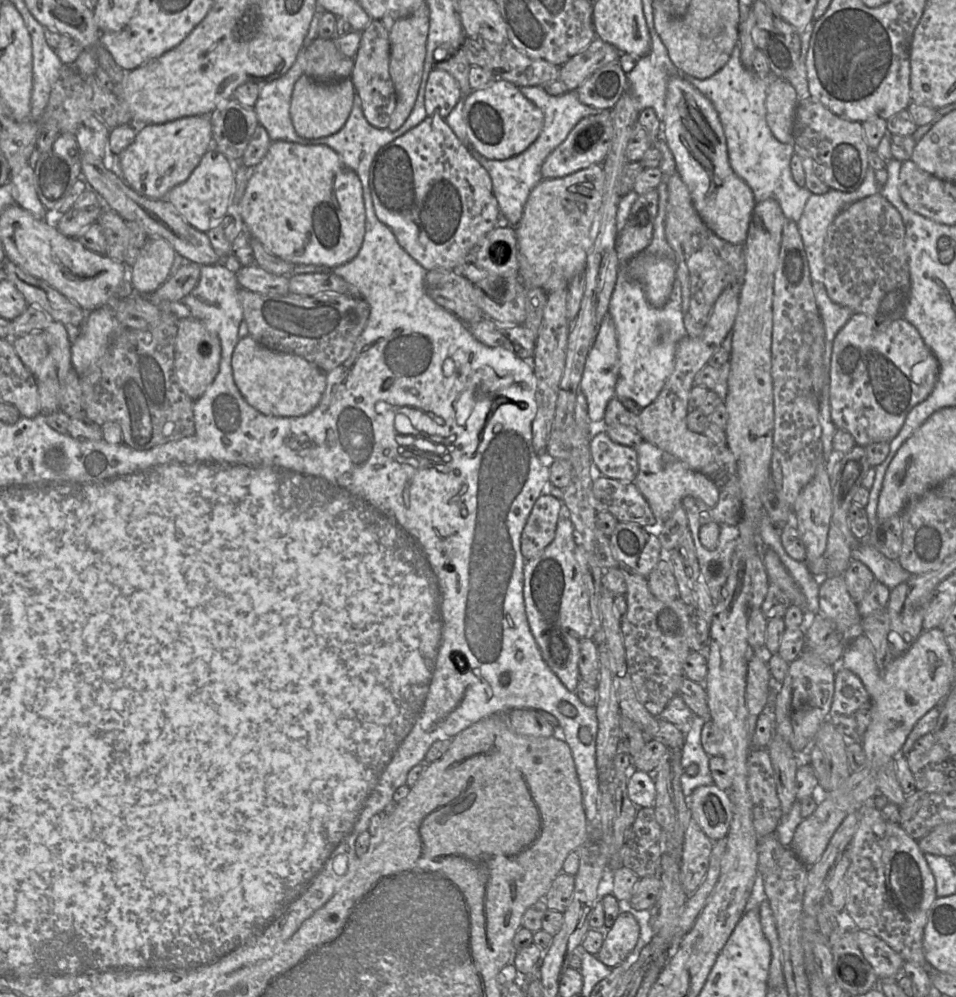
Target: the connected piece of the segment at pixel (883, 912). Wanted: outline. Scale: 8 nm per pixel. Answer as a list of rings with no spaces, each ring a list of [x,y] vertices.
[[[871,802],[865,803],[859,810],[860,813],[860,824],[853,836],[852,841],[850,842],[847,851],[850,857],[850,866],[848,869],[848,899],[846,908],[844,910],[846,915],[846,920],[849,922],[851,927],[856,927],[860,931],[871,933],[878,938],[886,942],[894,951],[896,951],[904,961],[909,961],[920,967],[923,967],[929,971],[928,963],[924,956],[923,950],[923,934],[924,927],[927,922],[928,912],[932,906],[936,896],[935,888],[935,879],[934,876],[925,861],[924,855],[920,850],[916,840],[912,839],[909,835],[906,834],[900,823],[889,823],[882,817],[882,812],[872,805]]]

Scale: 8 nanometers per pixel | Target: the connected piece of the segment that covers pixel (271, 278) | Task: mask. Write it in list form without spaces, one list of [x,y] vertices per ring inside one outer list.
[[[256,264],[235,269],[241,288],[263,295],[289,294],[289,276],[275,275]]]

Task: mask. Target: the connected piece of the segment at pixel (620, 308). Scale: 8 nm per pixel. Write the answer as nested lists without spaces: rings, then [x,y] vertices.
[[[626,265],[619,266],[608,309],[618,344],[619,369],[615,397],[631,399],[645,408],[655,401],[672,374],[676,345],[687,336],[682,313],[682,291],[676,278],[669,300],[663,307],[656,308],[648,302],[642,288],[628,278]]]

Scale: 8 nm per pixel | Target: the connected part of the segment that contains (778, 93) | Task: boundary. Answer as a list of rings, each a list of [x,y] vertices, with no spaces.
[[[785,79],[774,80],[766,98],[766,119],[772,135],[783,144],[794,142],[794,115],[799,99]]]

